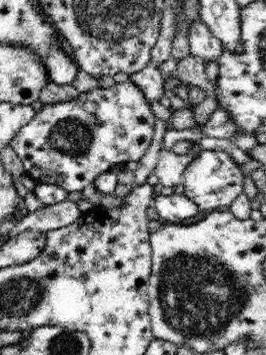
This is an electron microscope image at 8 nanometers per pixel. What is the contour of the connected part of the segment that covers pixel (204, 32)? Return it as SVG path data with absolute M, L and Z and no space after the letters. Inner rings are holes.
M202 20L191 23L189 28L189 44L190 53L205 64L210 60L217 60L223 50L220 40L212 35L210 28Z

